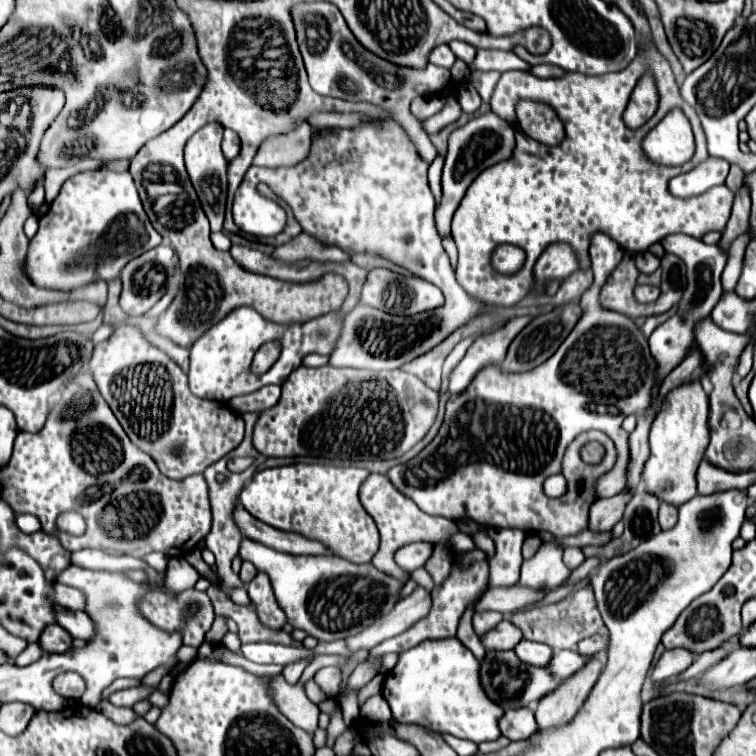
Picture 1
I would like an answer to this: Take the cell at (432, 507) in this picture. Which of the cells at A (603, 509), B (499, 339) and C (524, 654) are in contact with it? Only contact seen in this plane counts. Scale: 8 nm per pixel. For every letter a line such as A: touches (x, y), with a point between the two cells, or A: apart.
A: touches (610, 496)
B: touches (473, 379)
C: apart

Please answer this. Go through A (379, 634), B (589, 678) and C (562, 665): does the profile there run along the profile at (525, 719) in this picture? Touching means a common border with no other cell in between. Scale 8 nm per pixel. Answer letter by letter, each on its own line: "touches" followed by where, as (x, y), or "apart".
A: apart
B: touches (535, 719)
C: apart

